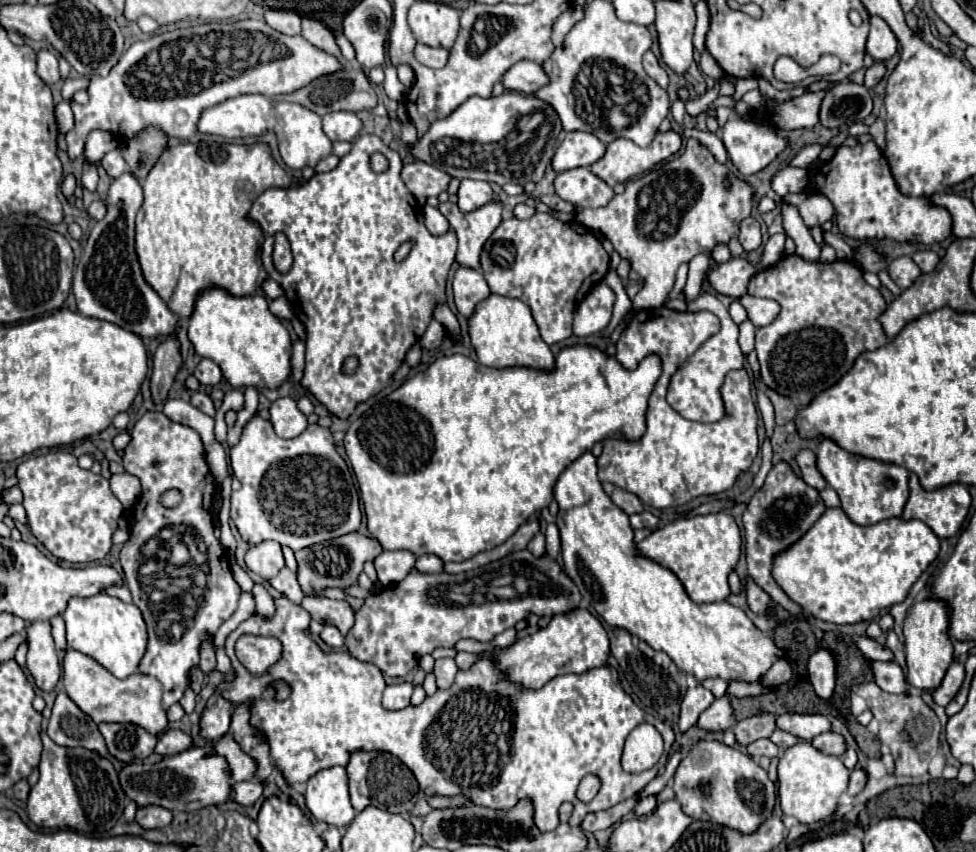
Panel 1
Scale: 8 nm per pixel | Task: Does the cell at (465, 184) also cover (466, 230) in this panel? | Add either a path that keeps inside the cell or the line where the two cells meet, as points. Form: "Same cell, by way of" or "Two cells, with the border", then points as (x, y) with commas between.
Two cells, with the border (457, 205), (462, 213), (469, 213), (483, 207), (494, 199)

